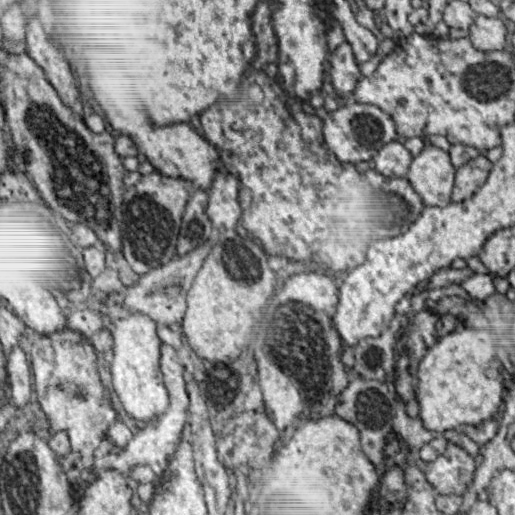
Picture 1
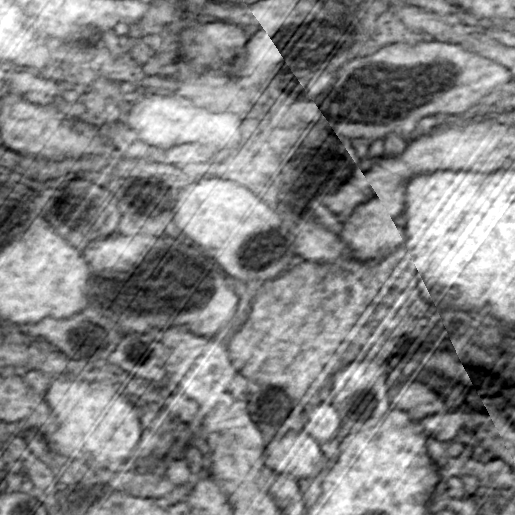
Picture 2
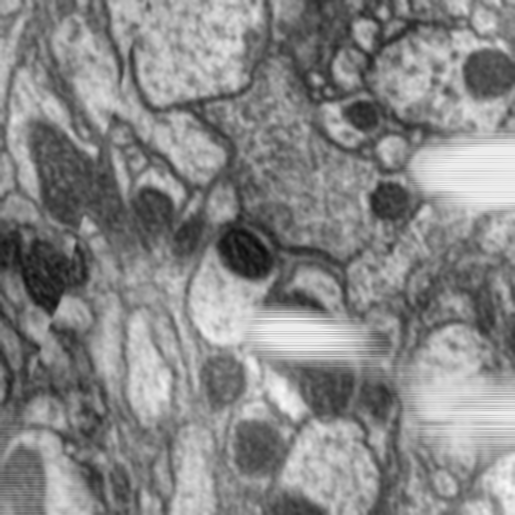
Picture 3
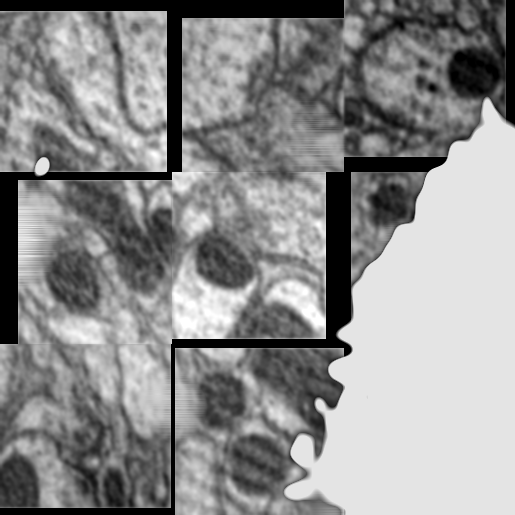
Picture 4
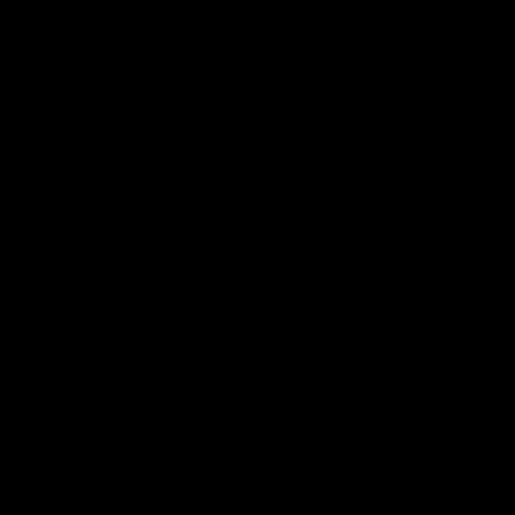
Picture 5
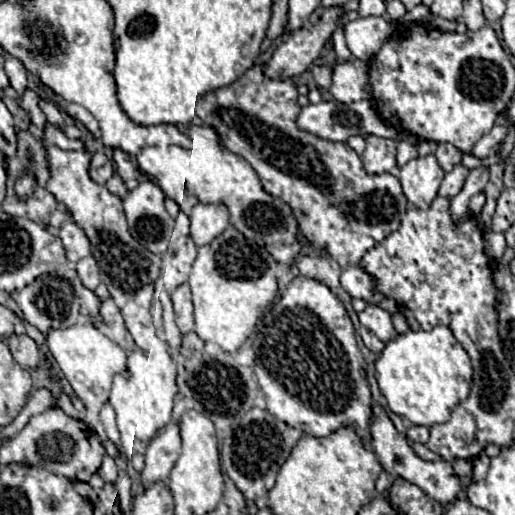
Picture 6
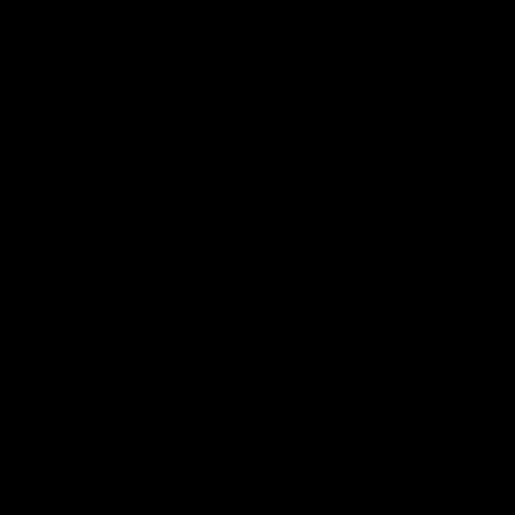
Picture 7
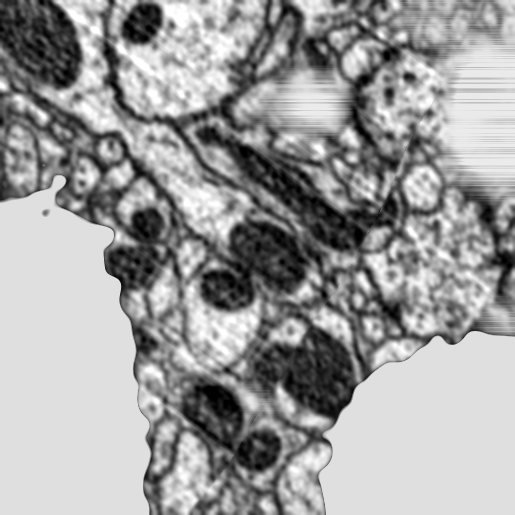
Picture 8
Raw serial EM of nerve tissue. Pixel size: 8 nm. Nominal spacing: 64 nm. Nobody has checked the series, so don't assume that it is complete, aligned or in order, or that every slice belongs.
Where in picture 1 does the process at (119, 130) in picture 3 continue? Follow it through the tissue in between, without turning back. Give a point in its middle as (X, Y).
(125, 147)

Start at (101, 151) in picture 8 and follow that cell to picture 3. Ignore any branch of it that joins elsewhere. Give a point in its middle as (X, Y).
(138, 164)

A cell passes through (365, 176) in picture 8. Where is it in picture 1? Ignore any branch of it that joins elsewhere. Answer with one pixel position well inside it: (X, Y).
(394, 162)

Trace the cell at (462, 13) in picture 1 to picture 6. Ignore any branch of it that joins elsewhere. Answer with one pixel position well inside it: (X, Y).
(449, 2)

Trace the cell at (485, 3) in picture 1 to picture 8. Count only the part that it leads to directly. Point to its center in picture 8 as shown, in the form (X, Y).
(489, 21)

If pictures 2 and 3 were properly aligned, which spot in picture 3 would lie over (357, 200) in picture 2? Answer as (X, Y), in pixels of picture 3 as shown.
(172, 175)

